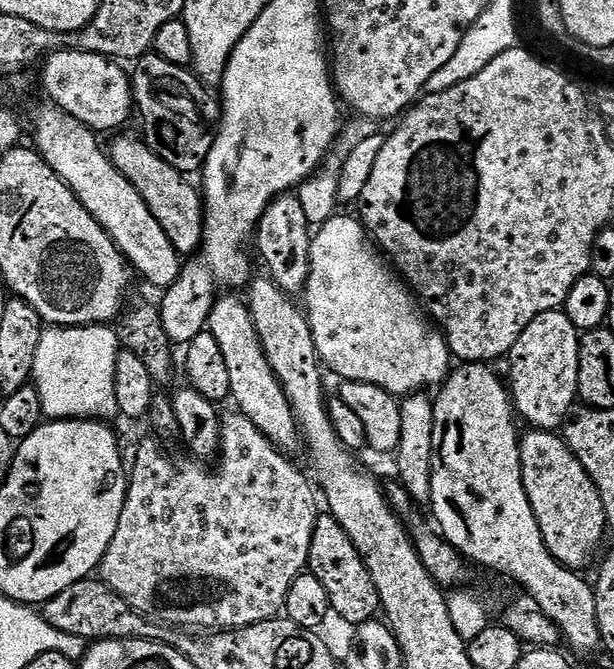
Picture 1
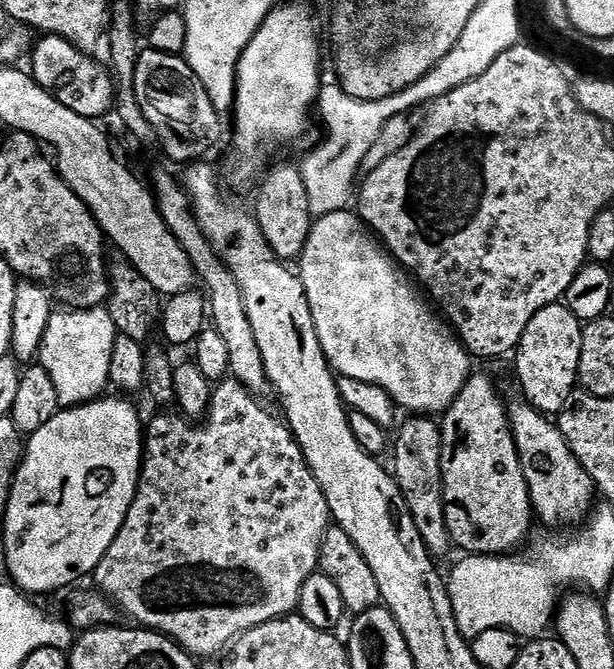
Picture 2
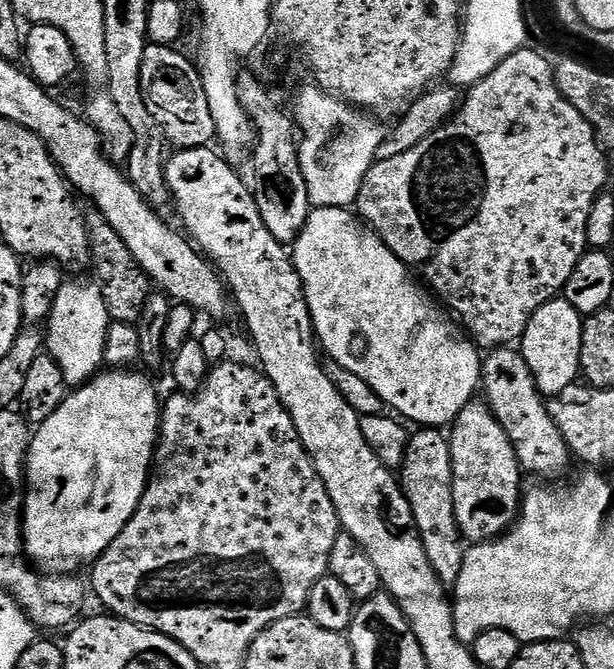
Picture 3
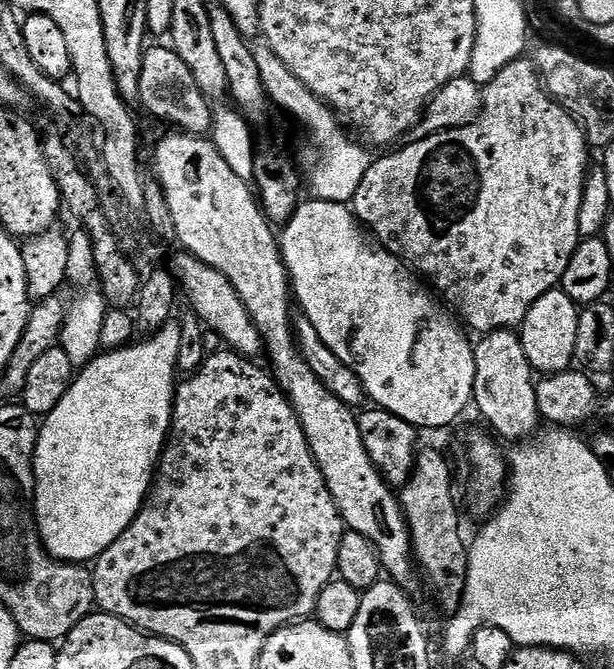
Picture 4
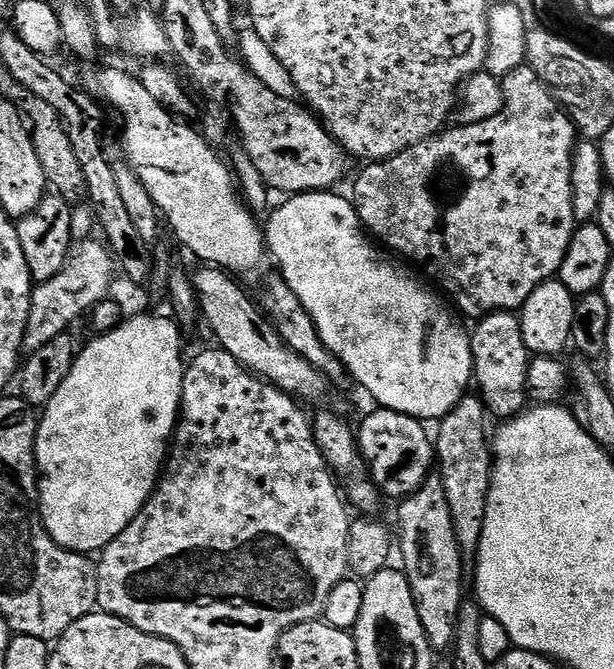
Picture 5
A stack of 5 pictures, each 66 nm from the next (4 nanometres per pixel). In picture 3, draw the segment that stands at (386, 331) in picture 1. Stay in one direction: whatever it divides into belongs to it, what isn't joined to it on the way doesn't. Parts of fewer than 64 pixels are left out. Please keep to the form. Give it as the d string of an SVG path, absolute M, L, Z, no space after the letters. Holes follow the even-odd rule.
M312 208L306 218L305 225L302 226L300 236L297 237L294 247L290 252L292 263L296 266L296 272L300 276L300 281L304 287L304 297L308 303L308 309L312 315L312 326L314 335L319 347L328 351L327 359L333 364L340 364L350 374L358 374L370 390L379 398L381 405L393 408L397 417L405 421L413 420L416 426L426 428L443 429L451 425L456 416L468 403L473 401L475 394L482 384L482 352L472 343L466 335L463 327L437 301L433 293L413 273L407 264L403 264L396 255L386 246L386 242L380 240L380 235L367 227L359 215L353 214L346 208Z

